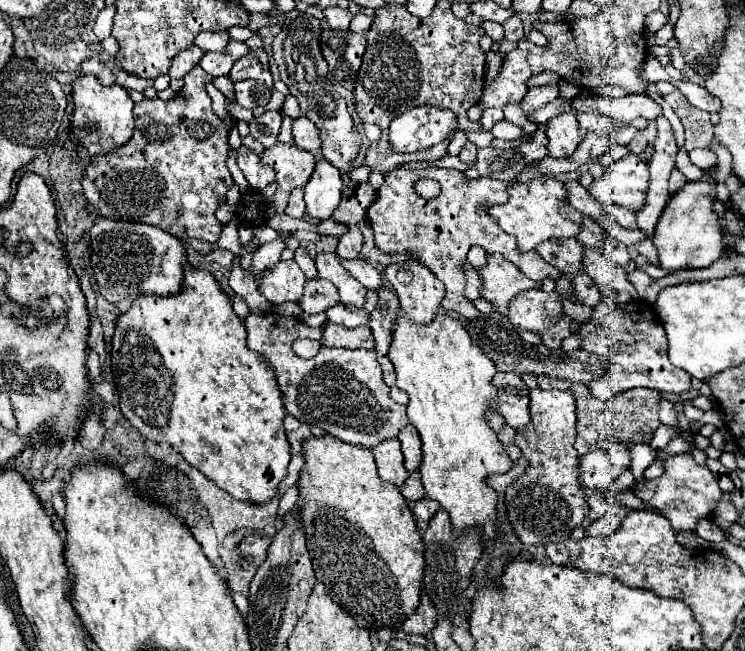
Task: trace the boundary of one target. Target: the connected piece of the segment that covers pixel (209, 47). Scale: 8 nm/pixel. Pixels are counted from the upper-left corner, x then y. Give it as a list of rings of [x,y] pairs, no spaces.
[[[202,32],[196,36],[194,44],[206,52],[222,52],[226,50],[230,36],[226,32]]]

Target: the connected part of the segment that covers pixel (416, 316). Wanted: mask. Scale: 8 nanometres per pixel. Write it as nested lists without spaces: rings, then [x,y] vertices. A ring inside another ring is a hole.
[[[418,262],[390,264],[384,268],[386,280],[396,290],[400,308],[418,324],[430,324],[438,316],[444,298],[444,284]]]

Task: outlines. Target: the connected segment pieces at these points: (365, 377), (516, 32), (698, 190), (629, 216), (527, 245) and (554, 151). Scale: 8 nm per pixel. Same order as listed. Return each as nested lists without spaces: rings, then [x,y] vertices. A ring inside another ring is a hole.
[[[248,314],[248,348],[260,352],[276,372],[276,380],[284,394],[286,410],[308,426],[318,426],[328,434],[374,448],[378,442],[396,438],[404,426],[410,424],[406,406],[390,400],[390,388],[382,380],[382,368],[376,360],[376,350],[344,350],[320,346],[318,354],[310,360],[298,358],[292,350],[294,340],[322,338],[322,326],[308,328],[296,318],[278,314]]]
[[[514,14],[510,20],[506,20],[504,24],[504,38],[510,40],[510,42],[520,42],[524,38],[524,32],[522,32],[522,20],[518,14]]]
[[[702,176],[696,182],[684,184],[666,204],[652,242],[658,250],[658,266],[668,274],[680,270],[698,270],[708,268],[714,260],[718,260],[724,252],[722,242],[722,224],[712,210],[712,200],[716,198],[714,182],[708,176]]]
[[[610,206],[610,216],[626,230],[636,228],[636,214],[630,210],[622,210],[622,206]]]
[[[538,176],[534,180],[514,184],[510,188],[510,200],[506,204],[492,206],[490,216],[498,220],[506,234],[516,236],[520,252],[530,252],[550,238],[574,238],[582,226],[582,212],[570,206],[566,184],[550,176]]]
[[[558,114],[558,118],[552,118],[546,124],[546,136],[548,136],[550,156],[552,158],[566,158],[584,140],[586,130],[580,128],[574,114]]]

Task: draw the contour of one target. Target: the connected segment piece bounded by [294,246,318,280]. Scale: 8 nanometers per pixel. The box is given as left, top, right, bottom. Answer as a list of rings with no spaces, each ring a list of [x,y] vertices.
[[[298,248],[296,250],[296,256],[294,256],[294,260],[298,262],[298,266],[302,268],[302,272],[306,274],[306,278],[318,278],[318,272],[316,272],[316,264],[314,264],[314,260],[310,258],[310,254],[308,254],[308,250],[306,248]]]

